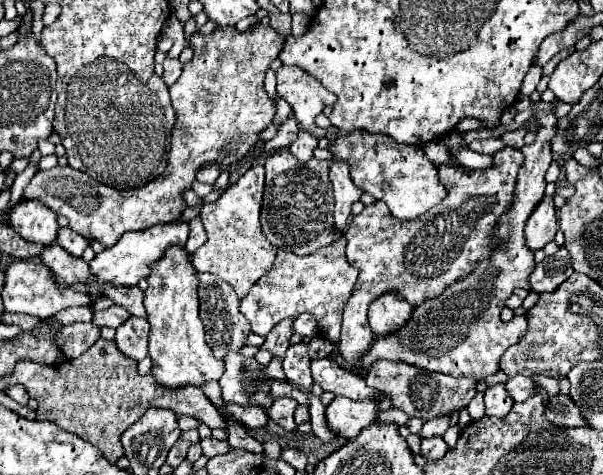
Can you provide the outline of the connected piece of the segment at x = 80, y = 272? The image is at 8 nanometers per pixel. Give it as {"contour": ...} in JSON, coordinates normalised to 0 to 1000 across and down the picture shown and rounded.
{"contour":[[[95,512],[81,516],[78,528],[68,528],[65,533],[65,545],[68,545],[68,554],[75,562],[81,562],[81,571],[91,579],[91,592],[98,600],[104,600],[104,604],[114,604],[124,592],[151,596],[148,558],[138,545],[128,545],[128,541],[114,537]]]}

